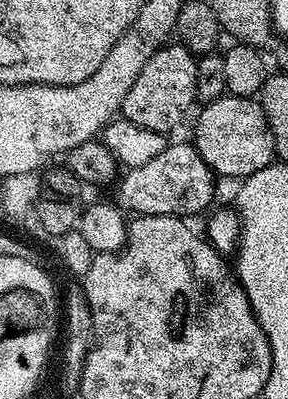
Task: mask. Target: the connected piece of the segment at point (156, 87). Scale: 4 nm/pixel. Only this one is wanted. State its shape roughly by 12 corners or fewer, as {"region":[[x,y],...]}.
{"region":[[179,43],[146,59],[123,120],[171,129],[197,104],[197,54]]}

